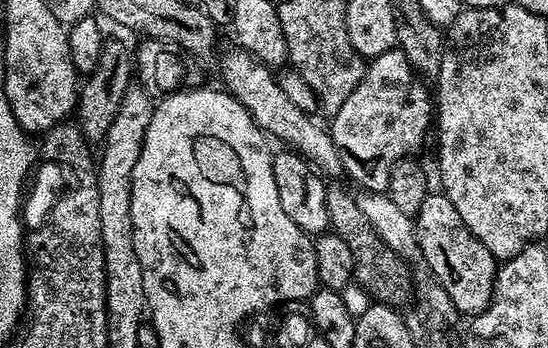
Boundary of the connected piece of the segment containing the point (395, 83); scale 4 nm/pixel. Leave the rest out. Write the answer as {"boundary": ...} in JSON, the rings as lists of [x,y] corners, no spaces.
{"boundary":[[[399,47],[391,49],[367,62],[363,79],[354,87],[354,91],[350,91],[342,107],[338,107],[331,118],[330,132],[340,152],[344,173],[350,180],[357,181],[361,190],[384,193],[394,163],[411,158],[415,149],[423,147],[428,137],[428,128],[434,125],[434,97],[428,94],[423,83],[403,51]]]}

